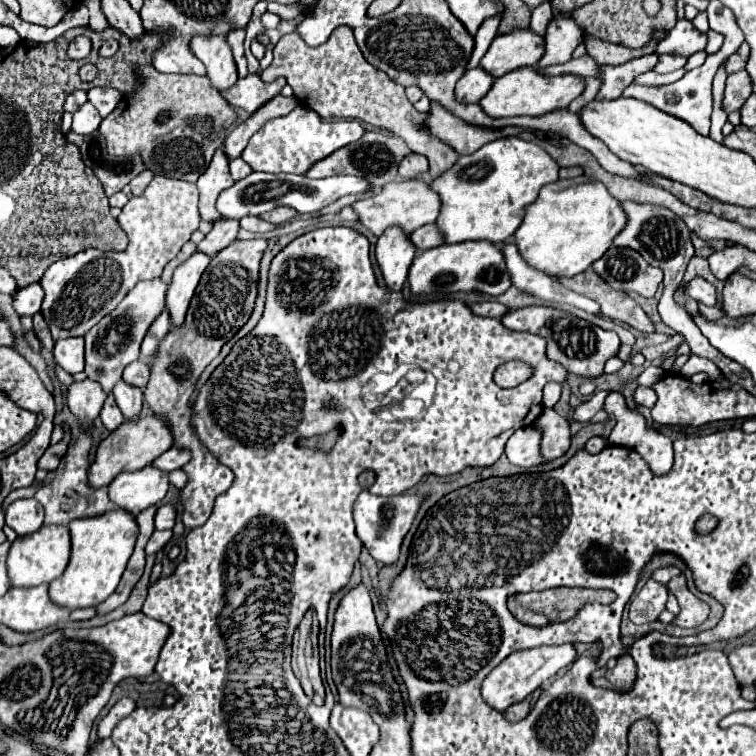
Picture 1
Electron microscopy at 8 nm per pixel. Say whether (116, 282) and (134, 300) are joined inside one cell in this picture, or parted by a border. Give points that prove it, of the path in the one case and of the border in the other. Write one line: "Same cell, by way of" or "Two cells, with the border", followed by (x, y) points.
Two cells, with the border (84, 336), (91, 327), (97, 325), (103, 317), (109, 315), (139, 281), (162, 276)

